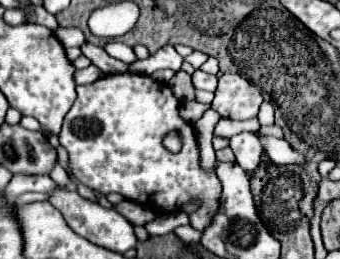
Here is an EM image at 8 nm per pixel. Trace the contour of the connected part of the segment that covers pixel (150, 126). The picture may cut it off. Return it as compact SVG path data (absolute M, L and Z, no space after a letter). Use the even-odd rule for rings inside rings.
M121 73L121 75L105 75L97 79L91 85L79 85L77 87L77 99L69 113L65 115L61 133L59 133L59 143L67 149L69 153L69 185L63 185L67 191L77 191L77 183L83 183L91 187L93 191L99 191L103 195L109 193L119 193L129 201L135 201L145 207L155 207L163 213L175 213L175 211L185 211L185 205L193 199L201 201L201 205L189 213L191 227L197 231L205 231L209 223L213 221L213 215L217 213L217 203L221 199L221 181L217 179L215 167L211 171L201 169L199 161L199 143L195 137L193 125L181 119L179 115L181 101L169 91L167 83L155 81L149 75L137 75L137 73ZM179 129L185 135L183 149L179 153L171 153L163 147L163 137Z

